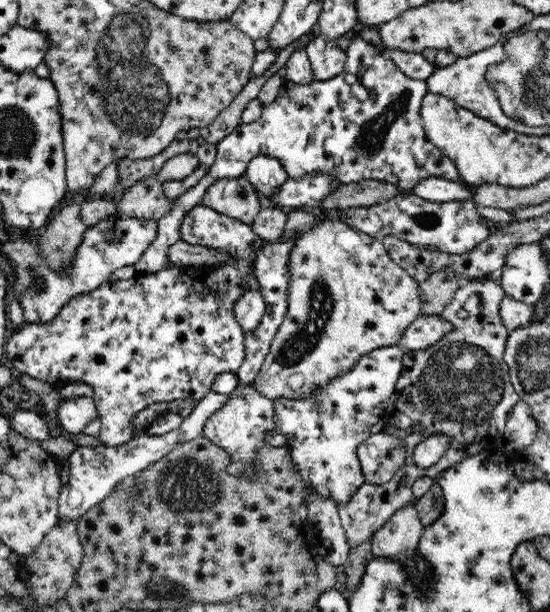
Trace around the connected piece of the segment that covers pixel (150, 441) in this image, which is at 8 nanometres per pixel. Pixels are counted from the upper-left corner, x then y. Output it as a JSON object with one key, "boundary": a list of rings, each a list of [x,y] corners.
{"boundary":[[[211,390],[203,396],[192,410],[192,414],[184,420],[176,430],[166,432],[160,436],[134,436],[132,440],[121,444],[119,447],[80,447],[69,457],[70,480],[66,486],[62,486],[58,500],[58,514],[56,523],[70,519],[79,519],[87,510],[102,502],[106,496],[112,493],[113,487],[118,482],[125,481],[133,475],[139,474],[144,468],[150,466],[150,462],[159,462],[167,456],[173,448],[179,444],[194,440],[204,433],[204,424],[212,414],[220,410],[229,399],[228,394],[218,394]]]}

